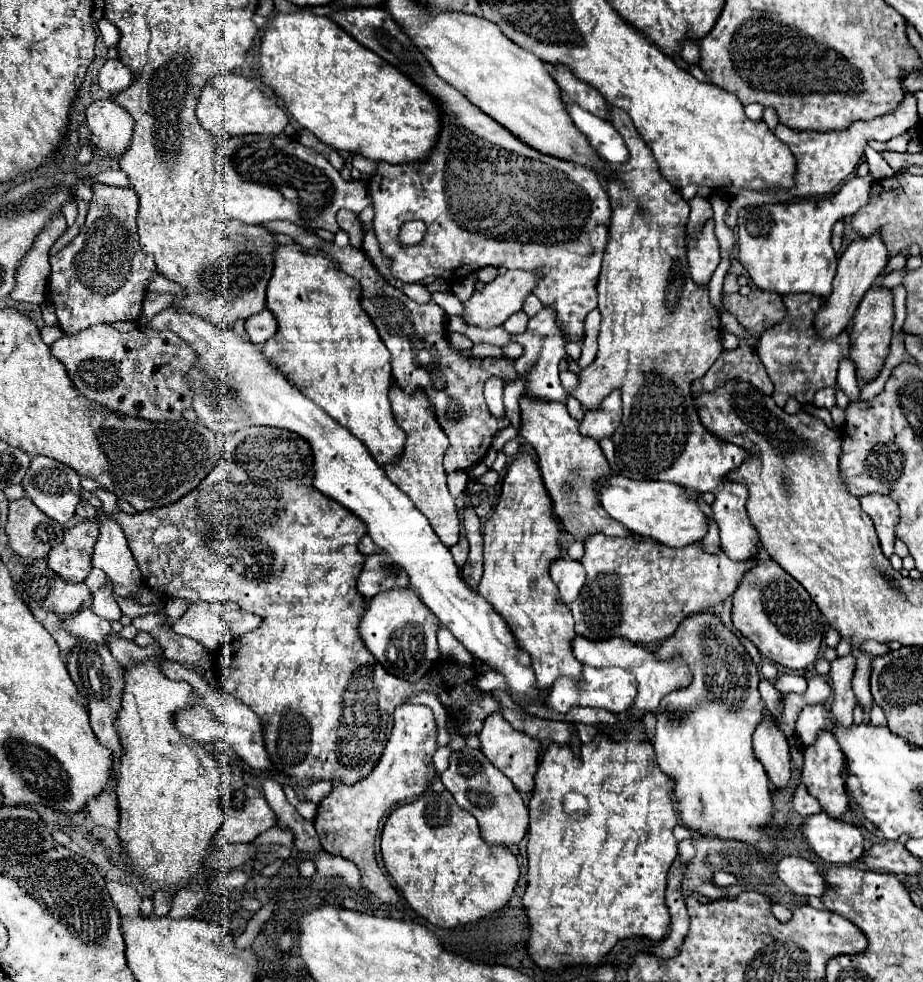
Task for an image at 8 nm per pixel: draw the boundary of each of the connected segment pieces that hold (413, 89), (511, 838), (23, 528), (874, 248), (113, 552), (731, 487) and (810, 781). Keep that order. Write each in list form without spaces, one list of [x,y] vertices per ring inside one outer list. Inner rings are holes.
[[[312,12],[274,16],[260,44],[260,74],[262,82],[274,88],[284,100],[294,120],[334,150],[346,150],[370,160],[404,164],[428,158],[428,150],[436,146],[436,134],[440,134],[436,102],[432,102],[410,78],[404,78],[396,66],[388,66],[384,58],[360,46],[360,42],[326,16],[316,16]]]
[[[462,748],[458,752],[450,754],[450,766],[440,776],[446,790],[454,796],[454,800],[472,816],[476,816],[480,824],[482,838],[486,842],[512,846],[518,844],[524,838],[524,832],[528,828],[528,808],[520,796],[520,792],[514,788],[514,784],[488,762],[488,758],[476,750],[476,748]]]
[[[30,498],[8,506],[6,536],[10,548],[22,558],[46,558],[64,538],[64,526],[48,518]]]
[[[878,232],[868,236],[868,238],[862,236],[862,238],[848,244],[844,254],[838,258],[838,270],[836,270],[836,276],[834,276],[834,290],[832,290],[828,302],[824,304],[824,308],[816,314],[818,336],[832,338],[832,336],[840,334],[852,322],[854,310],[858,308],[862,296],[874,284],[874,280],[886,268],[886,264],[888,264],[888,250],[886,250],[884,240]]]
[[[96,488],[92,490],[92,496],[96,496],[100,502],[102,502],[102,508],[100,508],[100,536],[96,540],[96,546],[94,546],[94,554],[92,554],[92,566],[94,568],[100,568],[106,572],[106,576],[114,582],[114,594],[122,596],[122,598],[130,598],[132,592],[138,590],[138,586],[142,584],[142,574],[136,566],[136,560],[128,548],[128,542],[126,542],[126,536],[124,532],[120,530],[118,522],[112,520],[112,514],[116,510],[120,510],[120,504],[118,504],[118,498],[104,490],[104,488]]]
[[[724,480],[716,490],[716,498],[712,502],[714,520],[720,528],[722,550],[732,560],[748,560],[756,556],[760,546],[758,532],[748,520],[746,514],[748,488],[740,482]]]
[[[824,730],[818,734],[816,742],[812,746],[806,746],[804,750],[804,768],[802,768],[802,782],[808,788],[808,792],[820,802],[822,810],[832,816],[840,818],[848,810],[848,796],[844,782],[840,778],[840,770],[844,764],[844,754],[836,742],[836,736],[830,730]]]

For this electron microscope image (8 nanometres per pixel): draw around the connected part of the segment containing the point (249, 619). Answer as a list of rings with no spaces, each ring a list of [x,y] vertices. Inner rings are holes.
[[[226,612],[224,616],[230,624],[230,630],[232,630],[232,636],[235,640],[242,638],[244,634],[256,630],[260,624],[262,624],[262,618],[256,616],[256,614],[248,614],[248,612]]]

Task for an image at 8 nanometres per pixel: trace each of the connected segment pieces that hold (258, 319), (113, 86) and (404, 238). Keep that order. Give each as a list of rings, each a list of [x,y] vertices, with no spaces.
[[[264,308],[262,312],[254,314],[252,318],[246,318],[244,322],[246,334],[250,338],[252,344],[264,344],[268,338],[272,338],[276,334],[276,318],[272,316],[272,312],[268,308]]]
[[[108,60],[98,74],[100,88],[114,94],[118,90],[126,90],[128,84],[132,84],[132,72],[128,66],[124,66],[120,60]]]
[[[420,220],[406,222],[400,229],[400,236],[398,238],[402,246],[412,246],[421,242],[426,232],[425,224]]]

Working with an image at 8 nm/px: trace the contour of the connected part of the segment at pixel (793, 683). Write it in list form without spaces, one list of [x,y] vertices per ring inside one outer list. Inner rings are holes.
[[[782,674],[780,678],[774,680],[774,686],[782,694],[788,694],[788,692],[804,692],[806,690],[806,678],[796,676],[796,674]]]

